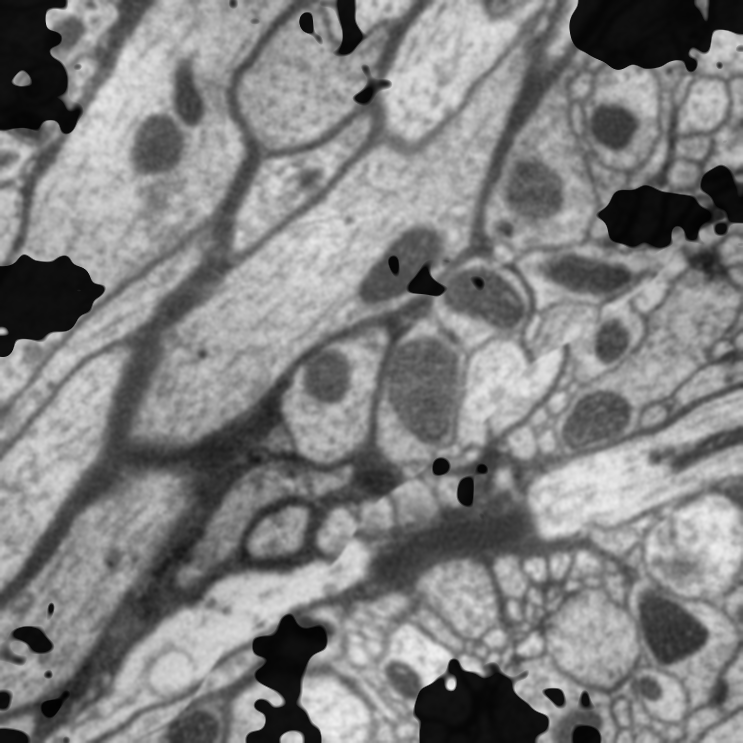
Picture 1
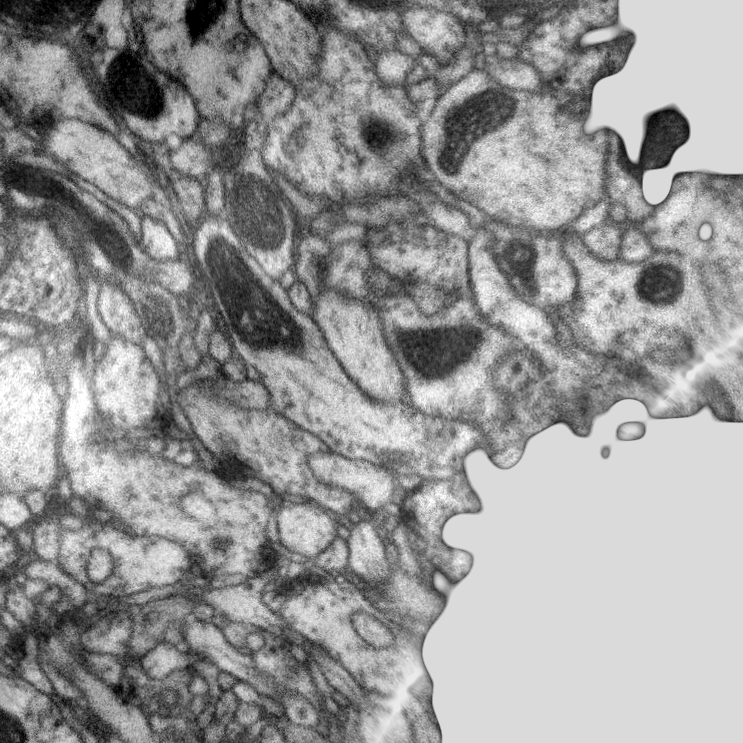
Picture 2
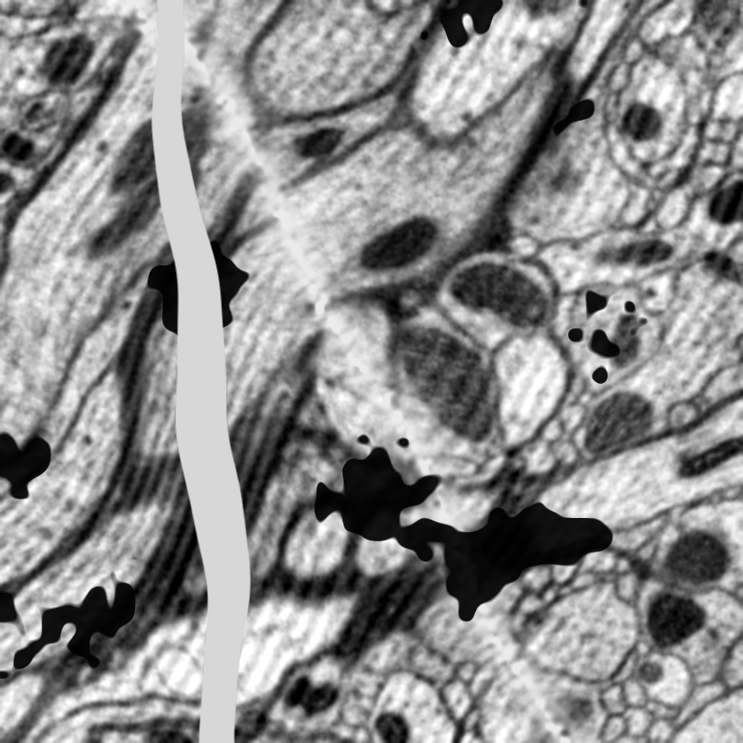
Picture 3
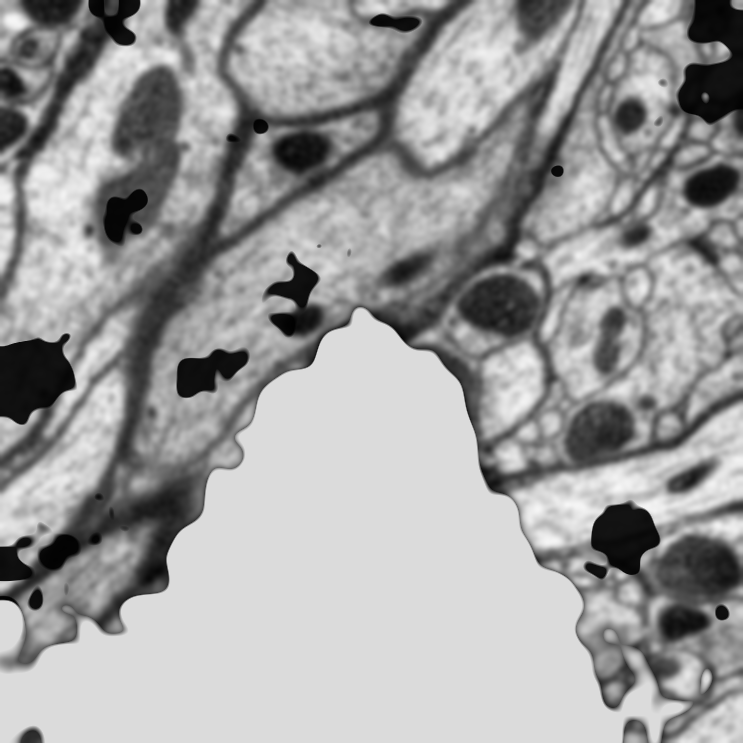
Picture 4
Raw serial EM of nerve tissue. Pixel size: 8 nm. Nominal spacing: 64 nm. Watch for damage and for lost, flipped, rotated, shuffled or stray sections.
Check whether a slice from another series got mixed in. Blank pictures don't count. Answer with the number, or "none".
2

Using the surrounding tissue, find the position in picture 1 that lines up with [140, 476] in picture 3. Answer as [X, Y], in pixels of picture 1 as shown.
[118, 475]

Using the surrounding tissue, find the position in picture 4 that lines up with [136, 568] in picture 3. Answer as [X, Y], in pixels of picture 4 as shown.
[136, 576]

